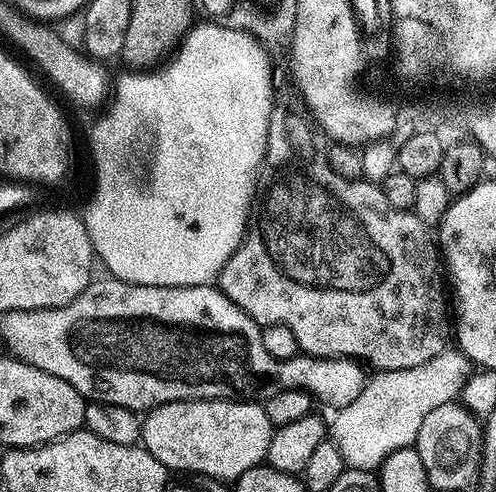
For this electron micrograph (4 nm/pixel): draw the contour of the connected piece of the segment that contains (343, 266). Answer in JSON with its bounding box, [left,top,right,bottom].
[216,105,451,371]

